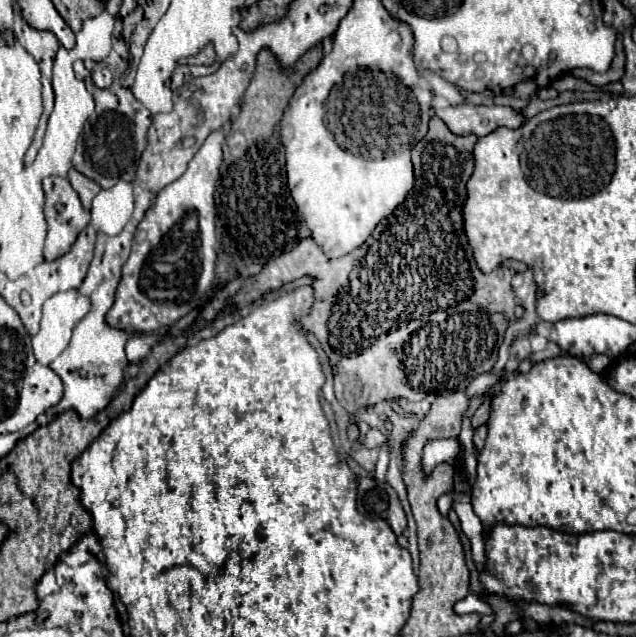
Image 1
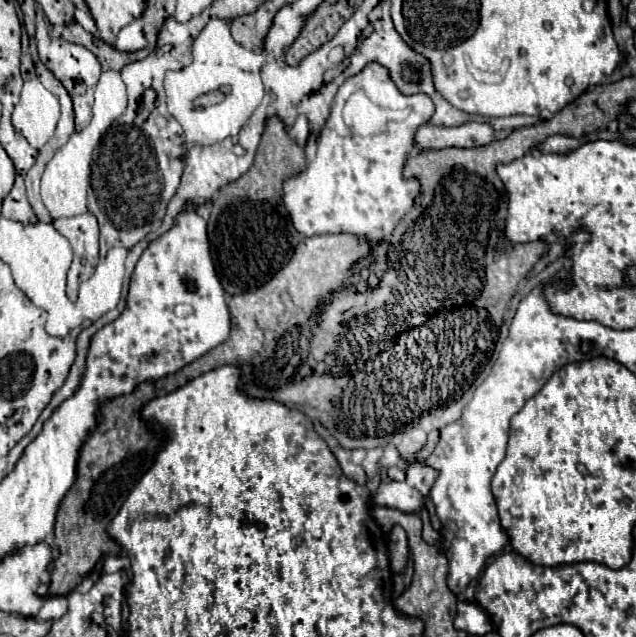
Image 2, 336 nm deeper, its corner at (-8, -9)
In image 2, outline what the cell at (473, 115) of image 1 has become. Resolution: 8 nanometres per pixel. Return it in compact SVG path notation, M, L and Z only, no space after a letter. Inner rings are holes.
M425 123L415 135L415 147L421 151L447 147L479 147L493 141L493 127L489 123L465 123L461 127L437 127Z

